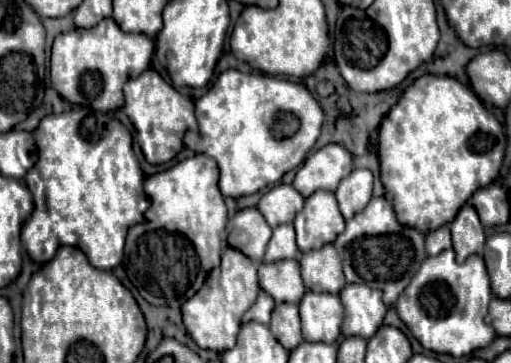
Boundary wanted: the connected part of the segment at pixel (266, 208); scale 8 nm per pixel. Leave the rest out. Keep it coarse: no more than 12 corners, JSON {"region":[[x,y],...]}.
{"region":[[280,183],[262,195],[258,211],[274,229],[292,223],[304,197]]}

